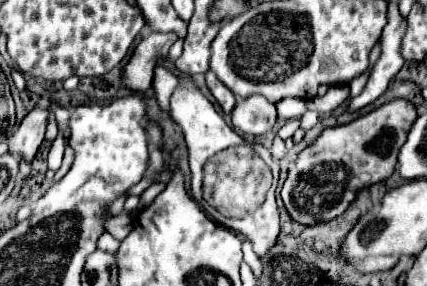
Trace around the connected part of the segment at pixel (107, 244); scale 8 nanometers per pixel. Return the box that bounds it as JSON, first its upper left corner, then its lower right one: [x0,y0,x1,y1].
[99,234,121,254]

